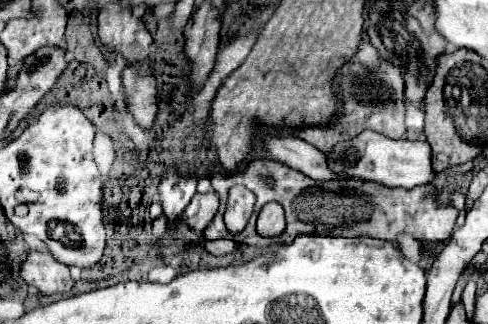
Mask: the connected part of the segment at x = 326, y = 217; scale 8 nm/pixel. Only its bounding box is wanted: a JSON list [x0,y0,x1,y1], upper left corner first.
[205,159,459,249]

